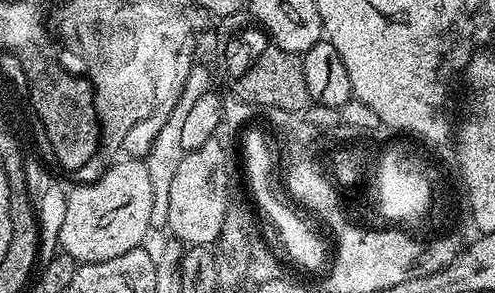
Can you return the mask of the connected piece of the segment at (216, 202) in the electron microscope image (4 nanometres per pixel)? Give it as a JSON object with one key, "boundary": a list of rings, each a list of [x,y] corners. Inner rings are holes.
{"boundary":[[[216,138],[197,146],[197,150],[184,152],[181,166],[169,185],[169,222],[167,228],[174,239],[185,246],[211,246],[218,241],[227,209],[232,207],[231,164],[227,161],[227,148]]]}

